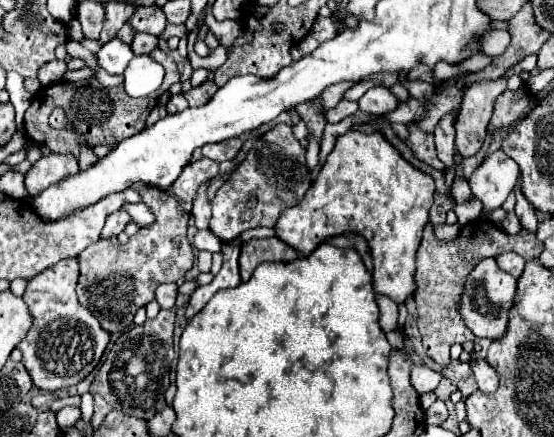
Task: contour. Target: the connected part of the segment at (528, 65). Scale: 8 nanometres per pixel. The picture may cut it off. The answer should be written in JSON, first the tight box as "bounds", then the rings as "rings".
{"bounds":[503,55,537,77],"rings":[[[529,55],[529,57],[525,57],[525,61],[521,61],[521,65],[515,65],[515,69],[509,69],[509,73],[505,73],[503,77],[509,77],[509,75],[513,75],[513,73],[521,73],[521,71],[535,71],[535,67],[537,67],[537,55]]]}

